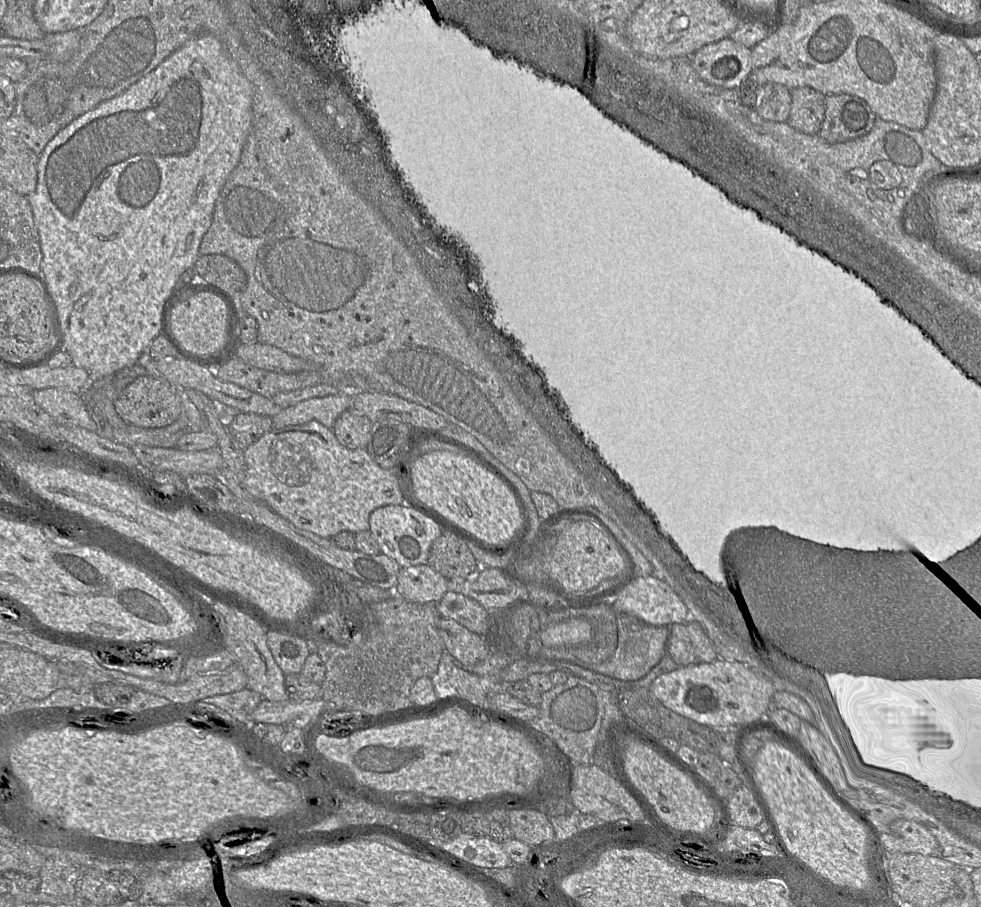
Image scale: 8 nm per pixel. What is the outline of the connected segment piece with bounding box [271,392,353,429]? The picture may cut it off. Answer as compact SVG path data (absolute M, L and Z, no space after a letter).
M337 392L282 408L279 413L271 417L273 429L302 425L311 421L332 428L340 415L351 408L352 398L353 396L348 393Z

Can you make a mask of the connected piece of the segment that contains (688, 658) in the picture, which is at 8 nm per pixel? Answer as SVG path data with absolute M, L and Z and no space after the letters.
M695 622L672 625L667 656L679 667L711 663L719 659L703 628Z

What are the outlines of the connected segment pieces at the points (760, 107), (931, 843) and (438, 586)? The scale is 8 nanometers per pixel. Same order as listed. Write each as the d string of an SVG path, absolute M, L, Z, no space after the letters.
M766 83L759 90L759 100L754 109L763 118L786 121L791 108L791 90L778 83Z
M897 820L886 833L878 834L886 853L935 855L938 842L923 825L910 820Z
M427 563L401 567L395 586L395 594L420 604L436 604L447 591L447 579Z

